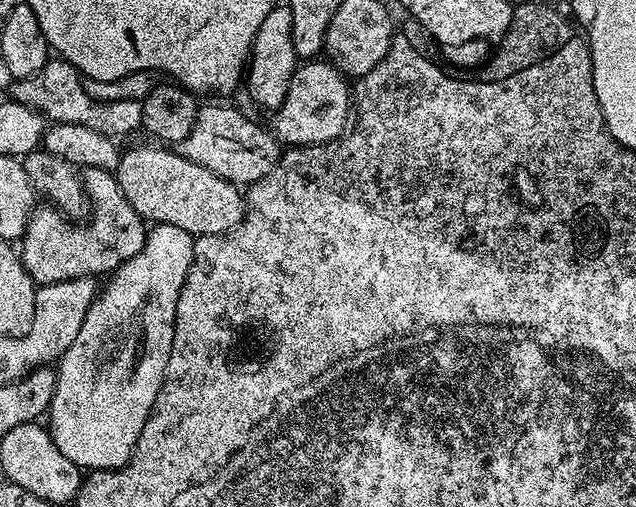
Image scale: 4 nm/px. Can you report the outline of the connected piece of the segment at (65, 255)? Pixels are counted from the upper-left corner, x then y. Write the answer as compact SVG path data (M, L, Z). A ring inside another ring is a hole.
M85 167L82 178L90 204L88 227L69 219L52 205L37 206L28 218L28 228L18 243L18 254L32 282L37 285L107 276L144 248L149 228L134 205L126 201L115 174L106 169Z

